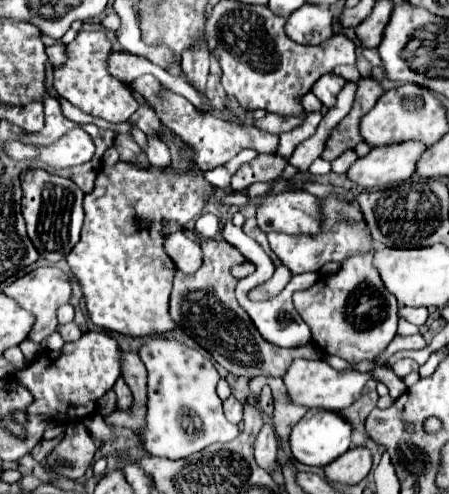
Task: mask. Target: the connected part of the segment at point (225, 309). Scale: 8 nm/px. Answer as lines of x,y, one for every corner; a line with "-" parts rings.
188,232
188,236
202,246
204,264
196,274
190,274
190,276
182,274
180,270
176,272
174,290
170,296
170,318
194,342
198,342
200,346
204,342
204,350
210,352
212,358
220,366
224,366
224,370
236,376
248,376
248,378
284,376
292,360
304,354
306,358
324,356
316,344
306,344
302,348
278,348
266,342
256,330
256,326
252,324
250,316
240,308
234,294
238,280
232,276
232,268
246,262
246,258
226,240
202,240
194,232

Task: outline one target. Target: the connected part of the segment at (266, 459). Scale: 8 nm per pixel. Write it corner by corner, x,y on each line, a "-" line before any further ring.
268,422
264,424
264,428
260,430
260,434
256,438
254,450
256,450
258,466
264,468
266,472
274,474
278,468
278,442
276,442
272,424
268,424

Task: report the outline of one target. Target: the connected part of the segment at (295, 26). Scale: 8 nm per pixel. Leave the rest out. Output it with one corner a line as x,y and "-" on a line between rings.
304,4
286,22
286,34
298,44
322,44
334,36
332,12
326,6

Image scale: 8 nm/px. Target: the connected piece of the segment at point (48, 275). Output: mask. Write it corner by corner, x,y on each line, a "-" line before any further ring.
36,268
32,270
30,274
18,278
14,284
6,286
4,288
4,294
8,294
10,298
14,298
22,308
34,312
36,316
36,324
32,326
32,332
30,332
30,340
34,342
42,342
44,338
48,338
56,326
58,326
58,320
56,320
56,310
62,306
62,304
68,304
70,302
70,296
72,296
72,288
70,288
70,280
68,276
58,270
58,268

